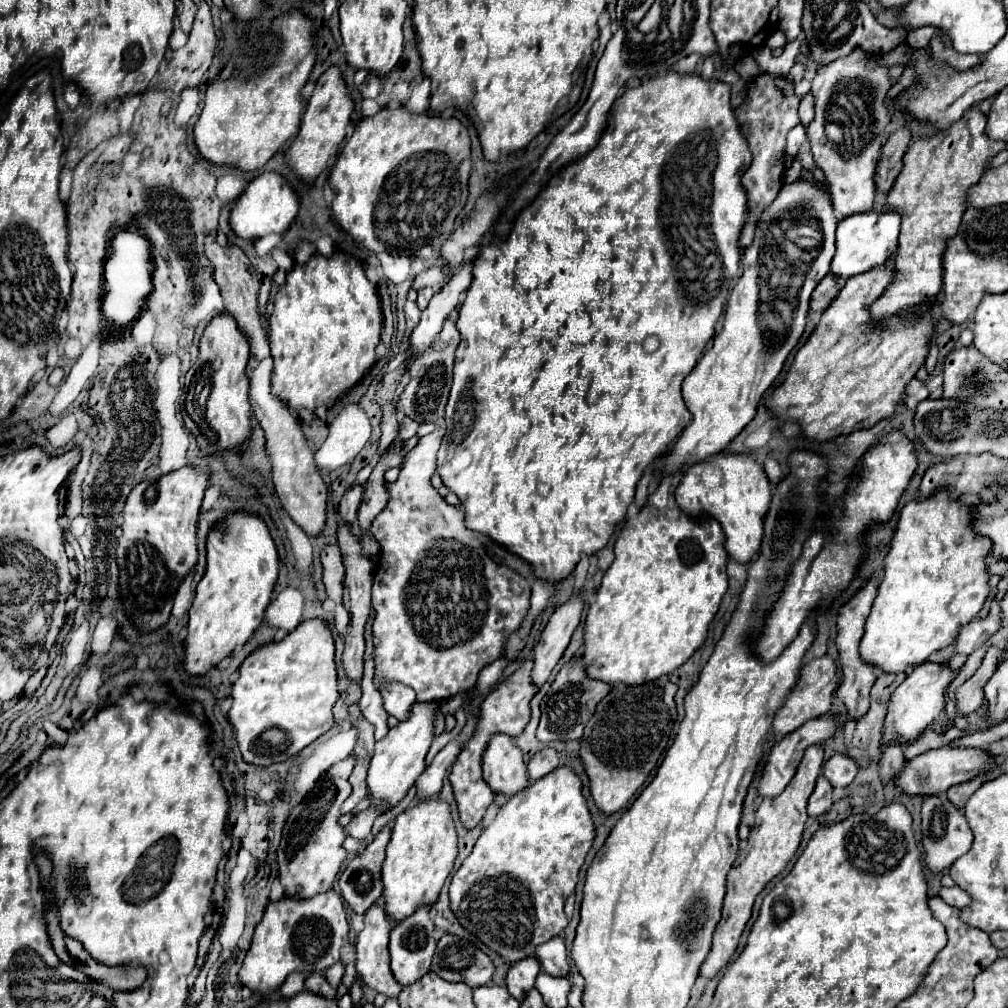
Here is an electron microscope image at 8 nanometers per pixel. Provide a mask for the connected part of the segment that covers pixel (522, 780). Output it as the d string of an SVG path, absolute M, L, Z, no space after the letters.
M493 734L483 752L483 778L493 792L515 794L529 786L521 750L507 734Z

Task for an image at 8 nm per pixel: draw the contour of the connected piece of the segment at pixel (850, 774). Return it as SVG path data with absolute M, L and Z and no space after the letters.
M835 754L825 762L823 774L829 778L833 788L843 788L853 782L853 778L857 776L857 770L859 768L857 768L857 762L853 762L853 758L849 758L847 754Z

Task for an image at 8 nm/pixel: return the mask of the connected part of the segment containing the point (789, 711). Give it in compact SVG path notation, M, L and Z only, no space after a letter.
M825 654L821 658L813 658L809 660L803 670L801 670L801 678L797 682L797 686L793 688L793 692L787 696L785 704L781 706L781 710L777 710L775 714L775 720L773 720L773 730L777 734L789 734L793 730L797 730L803 722L807 720L813 720L813 718L819 718L823 714L827 714L831 710L831 698L833 698L833 692L837 690L839 686L839 672L837 672L837 664L835 660Z

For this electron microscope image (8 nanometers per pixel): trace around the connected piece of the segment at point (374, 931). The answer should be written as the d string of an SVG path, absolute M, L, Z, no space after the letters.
M375 902L367 912L365 912L365 928L361 930L361 934L357 936L357 972L363 976L365 986L387 994L389 998L397 998L397 994L401 992L401 984L395 980L391 968L389 968L389 952L387 952L387 942L389 942L389 932L393 928L391 918L385 914L385 906L383 902Z

